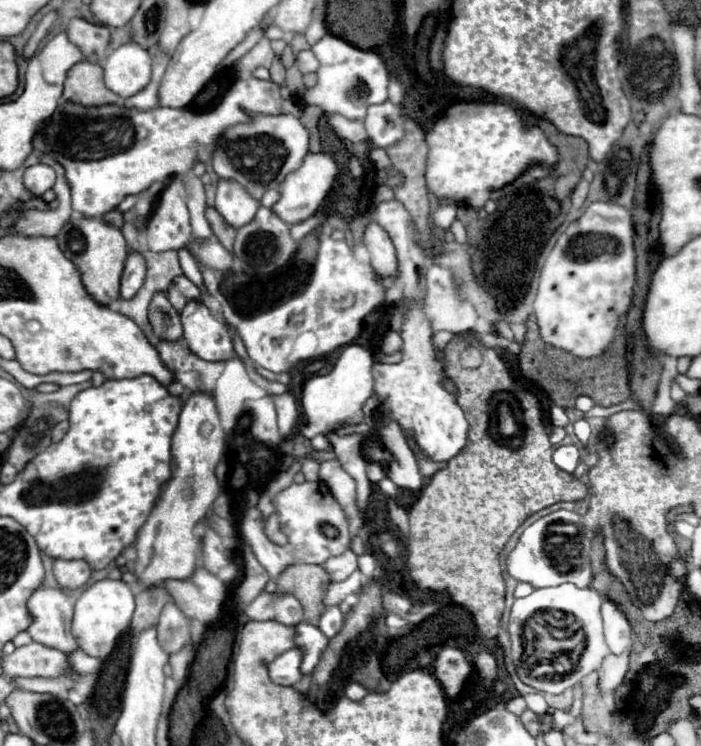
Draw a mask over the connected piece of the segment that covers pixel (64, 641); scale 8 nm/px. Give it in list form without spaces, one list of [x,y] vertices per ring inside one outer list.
[[[39,587],[27,601],[33,623],[27,629],[33,641],[71,655],[77,643],[71,635],[73,601],[61,589]]]

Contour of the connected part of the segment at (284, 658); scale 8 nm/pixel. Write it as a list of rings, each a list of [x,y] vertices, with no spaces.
[[[293,647],[279,655],[271,665],[269,665],[269,677],[277,685],[295,685],[301,681],[301,661],[303,661],[303,651],[301,647]]]

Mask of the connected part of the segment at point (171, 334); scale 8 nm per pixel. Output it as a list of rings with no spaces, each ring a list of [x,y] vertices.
[[[157,293],[149,307],[149,321],[153,325],[153,331],[159,339],[165,341],[179,341],[183,337],[181,319],[179,313],[171,307],[167,297],[163,293]]]

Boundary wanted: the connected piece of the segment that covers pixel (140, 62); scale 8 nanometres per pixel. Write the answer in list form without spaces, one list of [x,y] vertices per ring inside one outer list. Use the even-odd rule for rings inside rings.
[[[125,43],[103,61],[103,73],[105,85],[119,97],[127,99],[151,81],[151,57],[143,47]]]

